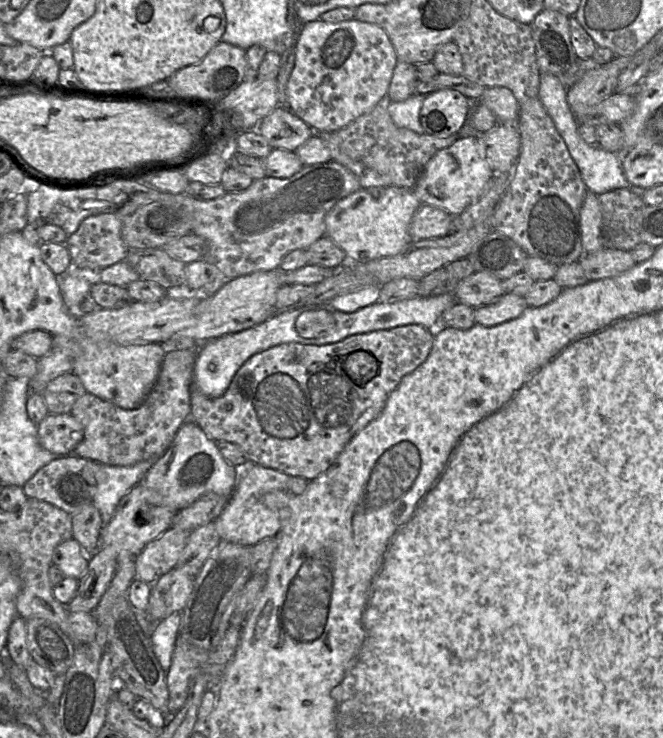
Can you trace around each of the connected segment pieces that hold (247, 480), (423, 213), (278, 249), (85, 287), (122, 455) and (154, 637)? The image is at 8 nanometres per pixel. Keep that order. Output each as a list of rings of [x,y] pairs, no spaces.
[[[248,464],[240,471],[238,483],[222,513],[215,519],[215,529],[222,541],[252,547],[276,536],[281,528],[278,514],[263,502],[263,496],[274,490],[287,490],[289,475],[257,464]]]
[[[422,204],[415,212],[409,234],[412,240],[441,238],[454,230],[454,217],[445,210]]]
[[[330,160],[325,163],[304,165],[297,173],[288,178],[276,178],[265,176],[261,179],[253,180],[252,184],[241,192],[226,192],[223,196],[215,198],[213,200],[200,200],[193,197],[185,197],[184,204],[192,207],[193,216],[193,232],[205,238],[208,241],[209,248],[207,253],[202,259],[215,265],[220,272],[228,279],[234,279],[243,275],[247,275],[257,271],[270,271],[279,268],[280,262],[283,257],[292,250],[304,249],[306,250],[317,239],[325,235],[325,215],[327,212],[342,198],[350,195],[351,193],[360,190],[362,187],[359,182],[359,178],[352,173],[349,169],[341,165],[340,163]]]
[[[72,266],[60,278],[62,298],[68,311],[74,316],[80,316],[80,305],[90,297],[90,289],[100,270],[77,269]]]
[[[197,349],[167,350],[155,385],[136,409],[122,409],[86,392],[70,411],[83,427],[83,438],[72,454],[110,466],[130,466],[162,456],[179,427],[190,419],[190,393],[196,358]]]
[[[174,612],[160,621],[150,636],[153,652],[162,669],[168,671],[171,665],[175,641],[179,635],[181,612]]]

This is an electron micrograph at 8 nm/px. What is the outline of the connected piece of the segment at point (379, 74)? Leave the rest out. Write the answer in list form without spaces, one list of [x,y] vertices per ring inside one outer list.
[[[355,18],[329,23],[320,19],[302,28],[295,66],[287,84],[288,108],[315,132],[335,132],[387,97],[398,58],[379,26]]]

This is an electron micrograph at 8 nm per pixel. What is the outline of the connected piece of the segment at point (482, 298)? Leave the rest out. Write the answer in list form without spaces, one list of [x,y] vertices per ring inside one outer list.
[[[474,272],[464,278],[453,292],[456,302],[472,308],[486,305],[505,294],[503,281],[487,272]]]

